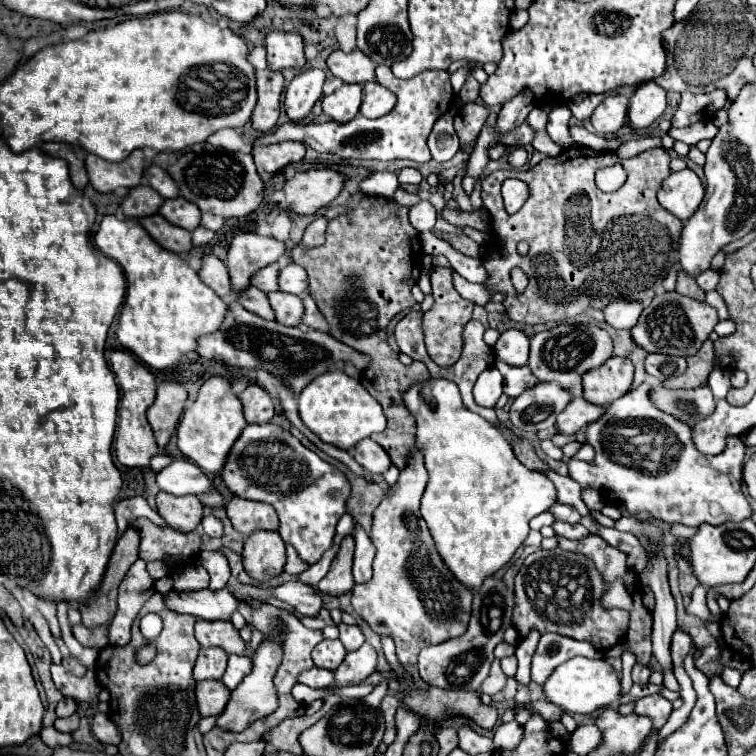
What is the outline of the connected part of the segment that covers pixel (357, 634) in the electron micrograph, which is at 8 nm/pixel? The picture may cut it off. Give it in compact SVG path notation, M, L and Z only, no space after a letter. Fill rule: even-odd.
M340 623L338 629L340 629L340 641L346 647L346 651L356 651L364 643L364 635L362 635L358 625Z

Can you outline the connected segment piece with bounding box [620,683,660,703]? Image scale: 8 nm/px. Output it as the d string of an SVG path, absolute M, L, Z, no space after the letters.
M646 683L646 685L634 685L628 695L622 695L620 703L630 703L630 701L634 701L634 699L640 699L640 697L644 697L644 695L658 693L658 691L660 691L660 685L650 685L650 683Z

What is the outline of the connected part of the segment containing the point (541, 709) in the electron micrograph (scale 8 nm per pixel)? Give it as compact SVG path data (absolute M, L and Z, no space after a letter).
M543 700L534 701L531 705L547 722L559 721L563 713L561 708Z

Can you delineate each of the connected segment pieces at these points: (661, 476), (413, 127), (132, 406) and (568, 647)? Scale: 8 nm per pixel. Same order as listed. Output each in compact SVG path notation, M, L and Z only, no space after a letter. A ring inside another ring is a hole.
M648 383L632 389L618 401L610 403L604 415L586 427L586 443L596 451L594 463L568 463L570 477L582 489L596 489L600 493L614 491L614 501L630 515L650 513L664 523L684 523L698 527L702 523L742 521L752 515L752 509L742 493L742 467L746 445L740 437L728 437L726 447L718 455L702 455L692 439L692 429L676 421L668 413L660 413L648 401ZM628 429L644 435L644 449L638 453L638 443L628 437Z
M378 65L376 67L376 81L380 85L384 85L386 89L390 89L396 97L398 103L396 107L380 117L380 119L364 119L364 117L356 117L350 123L344 125L336 125L332 121L322 121L322 123L284 123L280 125L274 133L268 133L264 137L258 139L258 143L280 143L286 139L292 141L304 141L306 145L310 145L312 149L320 151L320 153L332 153L338 155L342 159L378 159L378 161L392 161L392 159L410 159L416 163L428 163L432 161L430 149L428 149L428 135L432 131L432 125L436 123L436 119L450 109L452 101L454 101L454 91L450 85L450 75L448 71L428 71L428 73L420 73L408 81L402 81L398 77L392 75L390 67L386 65Z
M114 349L109 356L109 364L122 389L120 417L116 427L116 459L126 467L148 467L150 457L160 453L160 447L154 441L152 427L146 419L146 409L152 405L156 397L156 379L140 359L136 359L130 351L124 349Z
M544 633L532 655L532 681L543 685L548 675L568 659L582 655L582 657L604 657L598 649L594 649L586 641L576 641L566 635L558 633Z

